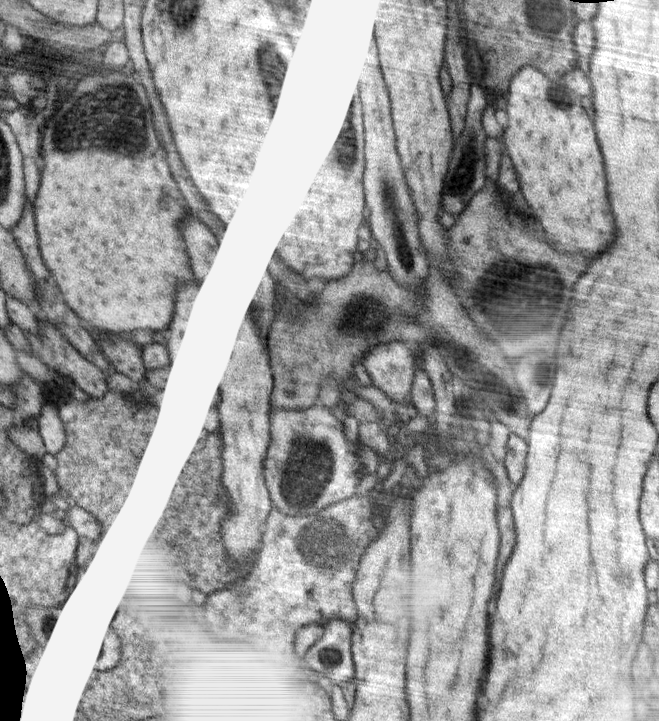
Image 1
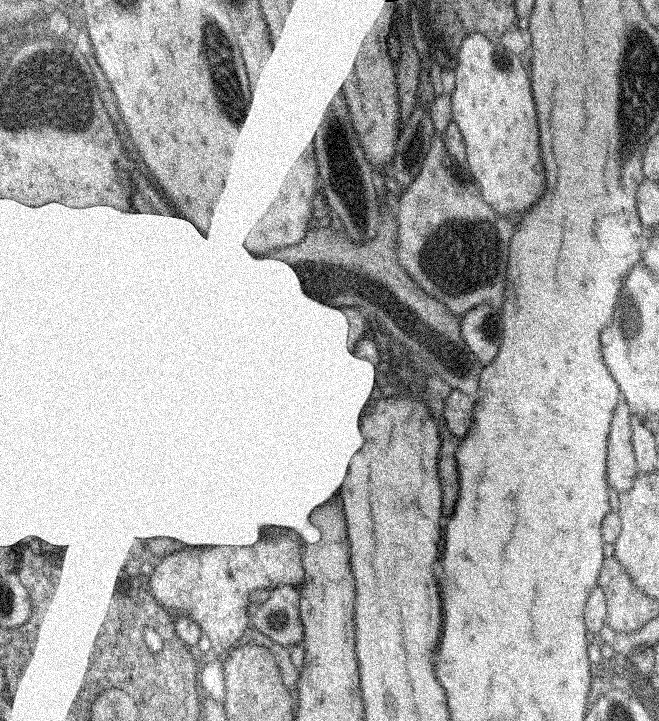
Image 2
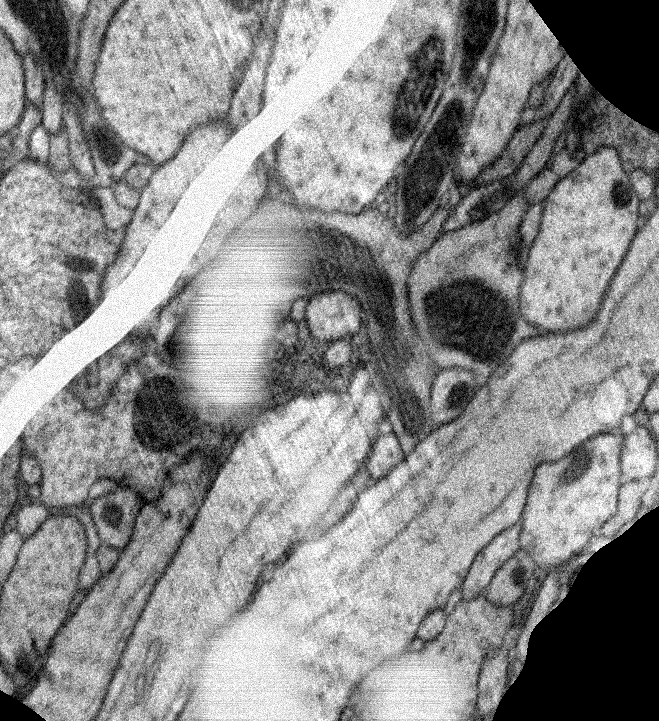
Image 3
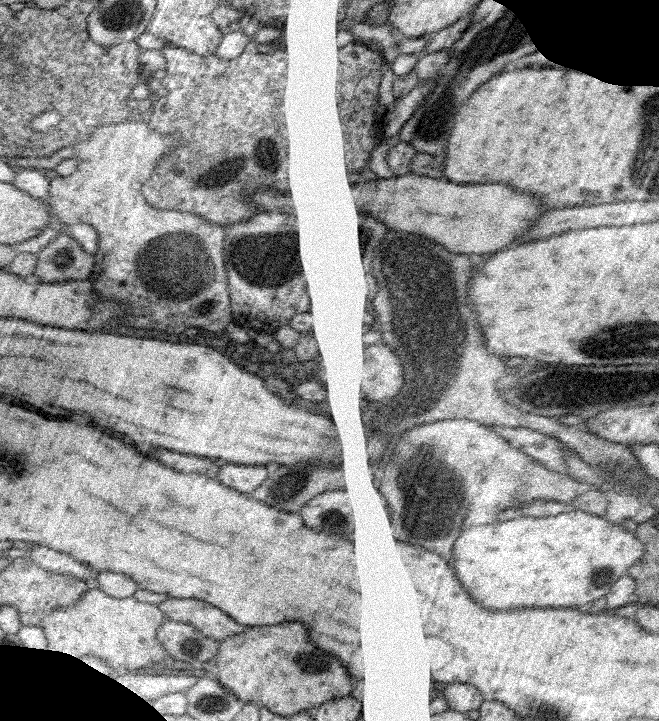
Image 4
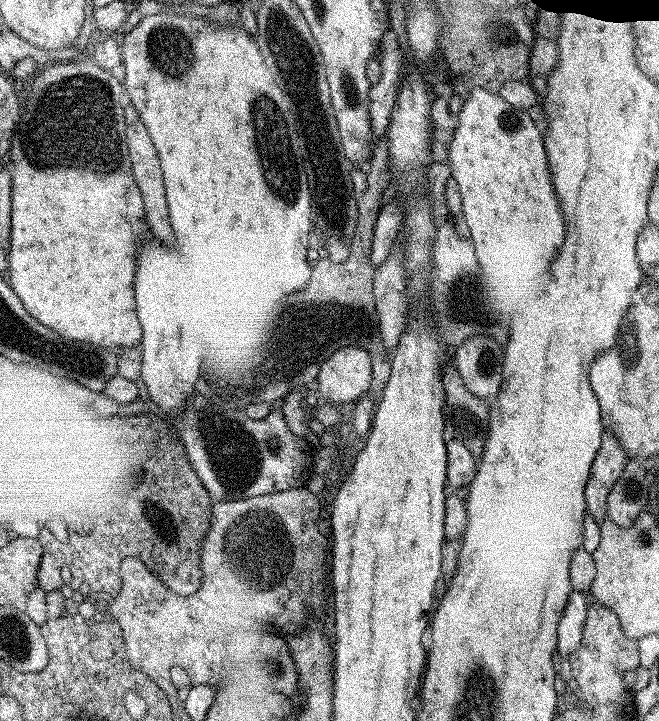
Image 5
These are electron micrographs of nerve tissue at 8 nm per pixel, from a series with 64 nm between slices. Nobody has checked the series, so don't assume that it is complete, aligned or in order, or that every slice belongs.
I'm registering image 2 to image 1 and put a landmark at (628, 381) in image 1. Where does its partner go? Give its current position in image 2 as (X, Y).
(576, 337)

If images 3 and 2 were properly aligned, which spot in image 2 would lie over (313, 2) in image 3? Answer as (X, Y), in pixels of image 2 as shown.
(137, 76)

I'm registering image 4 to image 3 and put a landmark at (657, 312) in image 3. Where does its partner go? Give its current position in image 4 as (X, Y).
(517, 657)

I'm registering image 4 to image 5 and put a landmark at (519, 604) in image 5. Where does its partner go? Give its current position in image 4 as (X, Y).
(97, 518)

